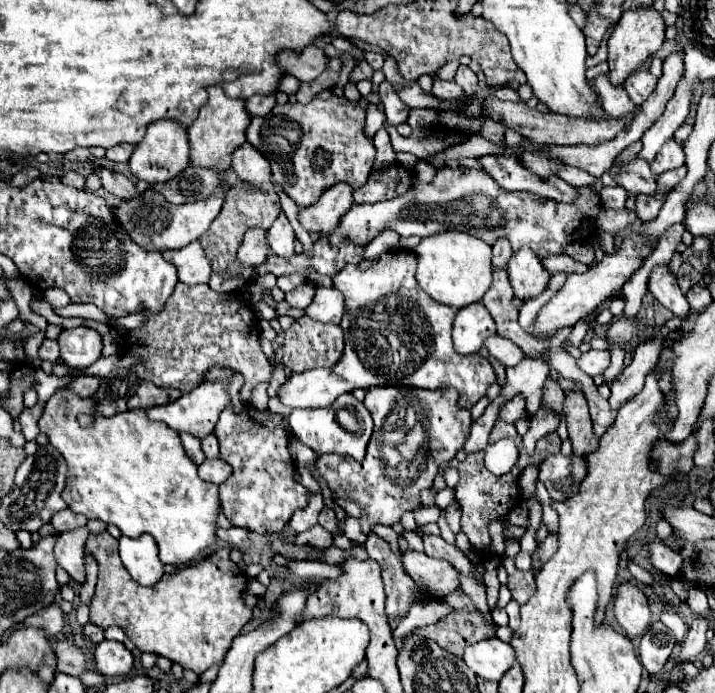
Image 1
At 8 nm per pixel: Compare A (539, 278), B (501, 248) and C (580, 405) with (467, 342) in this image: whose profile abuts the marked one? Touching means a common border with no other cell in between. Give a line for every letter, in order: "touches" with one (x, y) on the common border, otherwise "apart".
A: apart
B: apart
C: apart

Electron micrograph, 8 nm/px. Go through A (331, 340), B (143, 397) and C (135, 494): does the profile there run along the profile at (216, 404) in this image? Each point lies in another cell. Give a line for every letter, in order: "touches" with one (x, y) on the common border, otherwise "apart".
A: apart
B: touches (165, 404)
C: touches (161, 422)

